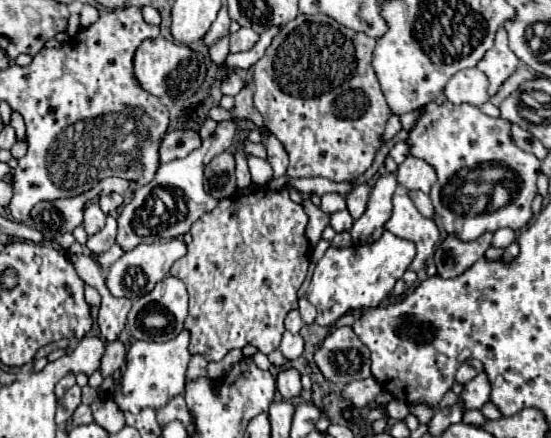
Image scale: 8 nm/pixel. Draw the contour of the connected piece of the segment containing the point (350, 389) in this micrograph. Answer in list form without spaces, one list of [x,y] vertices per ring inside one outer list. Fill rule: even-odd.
[[[368,377],[362,381],[352,381],[342,389],[342,397],[352,405],[352,407],[366,407],[368,403],[374,401],[376,393],[382,387],[376,383],[376,379]]]

